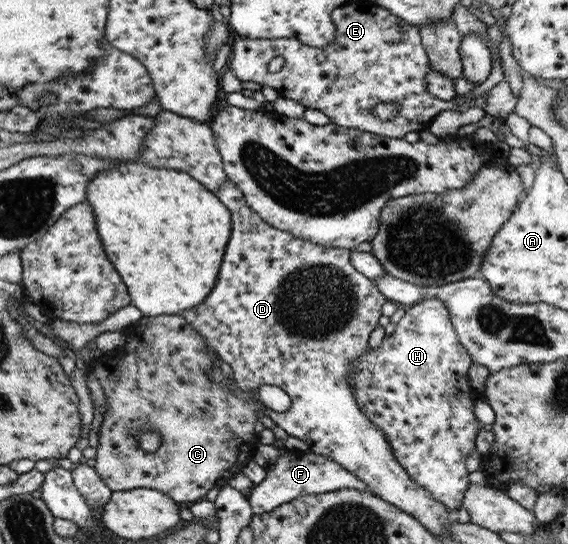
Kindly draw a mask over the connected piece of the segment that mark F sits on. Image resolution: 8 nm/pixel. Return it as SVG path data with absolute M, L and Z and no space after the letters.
M307 450L301 452L290 452L277 457L275 462L264 468L265 478L255 485L247 497L248 505L253 515L271 512L275 507L297 496L317 495L325 492L339 491L340 489L354 489L367 491L365 484L357 480L348 470L340 467L327 457L313 454Z

